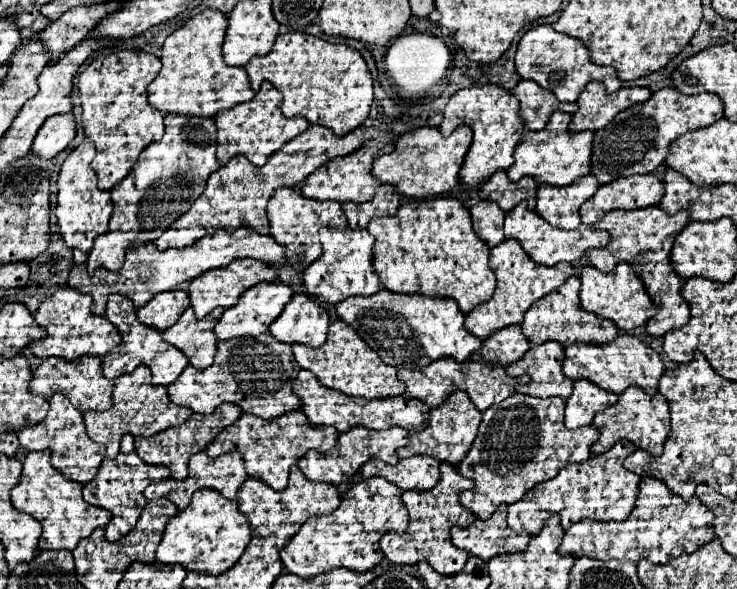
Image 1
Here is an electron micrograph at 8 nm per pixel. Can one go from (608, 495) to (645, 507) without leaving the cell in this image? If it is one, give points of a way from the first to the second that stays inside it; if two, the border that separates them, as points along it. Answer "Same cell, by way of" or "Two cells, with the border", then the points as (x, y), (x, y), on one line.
Two cells, with the border (564, 530), (567, 530), (573, 523), (583, 519), (606, 522), (619, 522), (627, 519), (635, 508), (642, 476)

